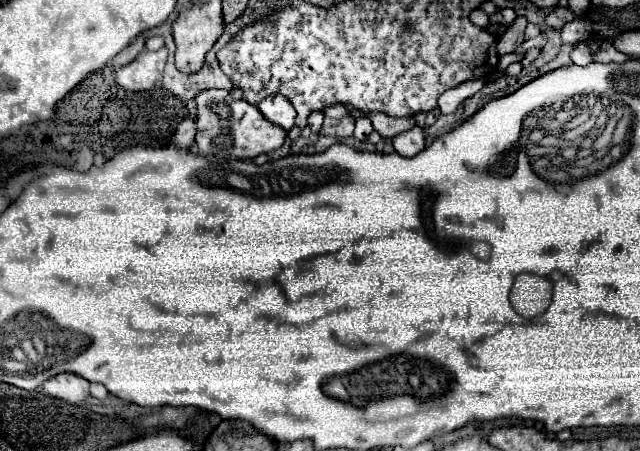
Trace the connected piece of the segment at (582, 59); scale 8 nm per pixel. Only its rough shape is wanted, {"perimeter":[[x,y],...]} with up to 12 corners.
{"perimeter":[[583,41],[570,55],[572,62],[585,66],[592,62],[592,53]]}

